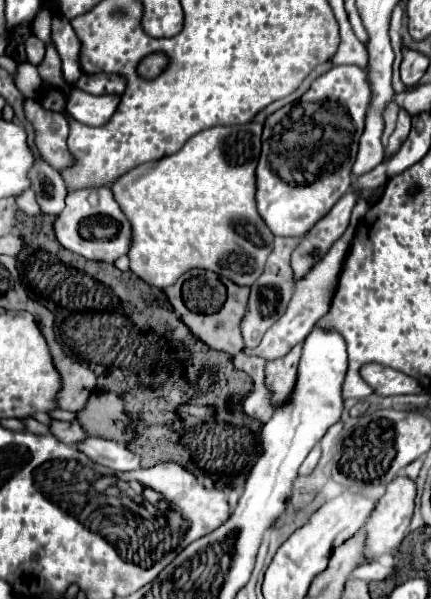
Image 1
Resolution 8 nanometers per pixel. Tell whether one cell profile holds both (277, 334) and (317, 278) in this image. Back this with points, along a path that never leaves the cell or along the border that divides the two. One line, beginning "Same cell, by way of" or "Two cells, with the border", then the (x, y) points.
Same cell, by way of (285, 323)

